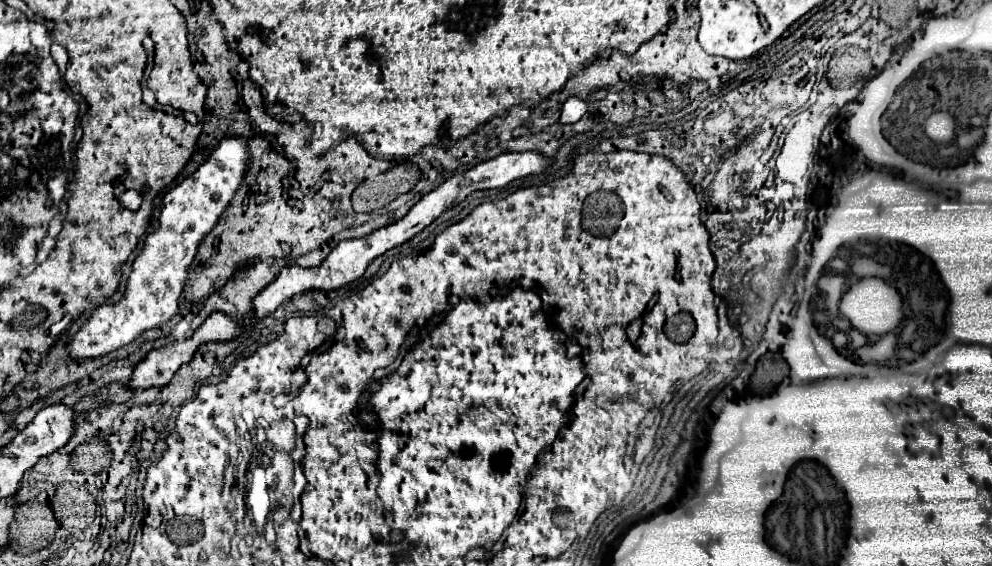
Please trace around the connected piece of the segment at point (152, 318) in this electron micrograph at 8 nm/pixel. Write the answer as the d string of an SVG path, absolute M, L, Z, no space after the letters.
M225 138L197 172L163 196L159 228L147 236L143 252L135 258L125 296L117 304L103 304L93 312L69 344L69 354L73 358L95 358L119 350L133 342L141 332L161 326L179 312L179 296L197 248L203 236L215 228L235 190L243 184L247 162L249 152L245 140Z

